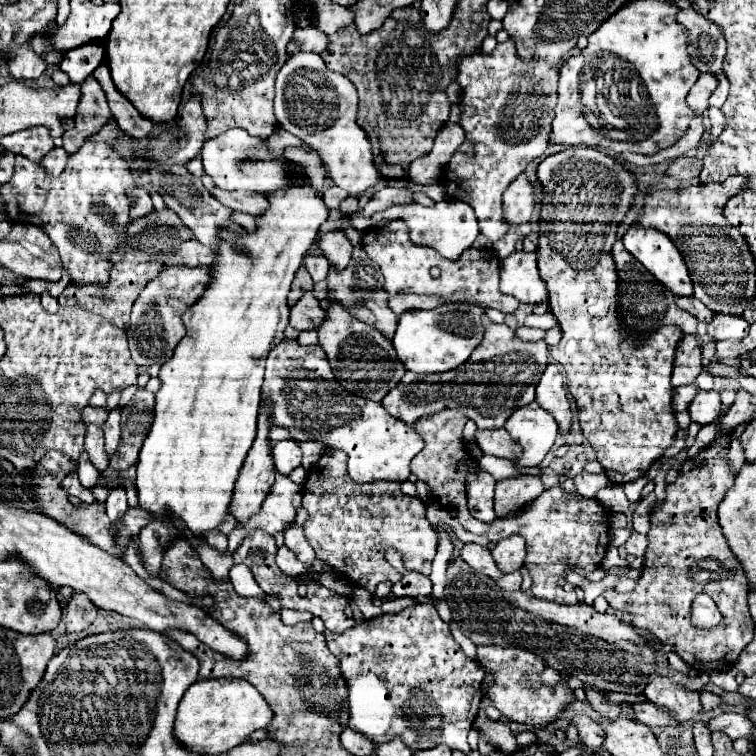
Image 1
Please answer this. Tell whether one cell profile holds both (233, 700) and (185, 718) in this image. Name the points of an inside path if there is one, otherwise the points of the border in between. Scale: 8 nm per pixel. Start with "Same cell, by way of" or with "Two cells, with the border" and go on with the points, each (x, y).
Same cell, by way of (232, 701)

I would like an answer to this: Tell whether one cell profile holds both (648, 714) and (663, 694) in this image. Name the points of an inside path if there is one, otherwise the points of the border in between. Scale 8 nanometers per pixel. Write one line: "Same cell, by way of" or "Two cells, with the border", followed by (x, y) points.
Two cells, with the border (649, 700), (652, 703), (654, 703), (654, 705), (656, 705), (658, 709), (667, 710), (667, 712), (670, 712), (671, 718), (675, 720), (676, 725)

